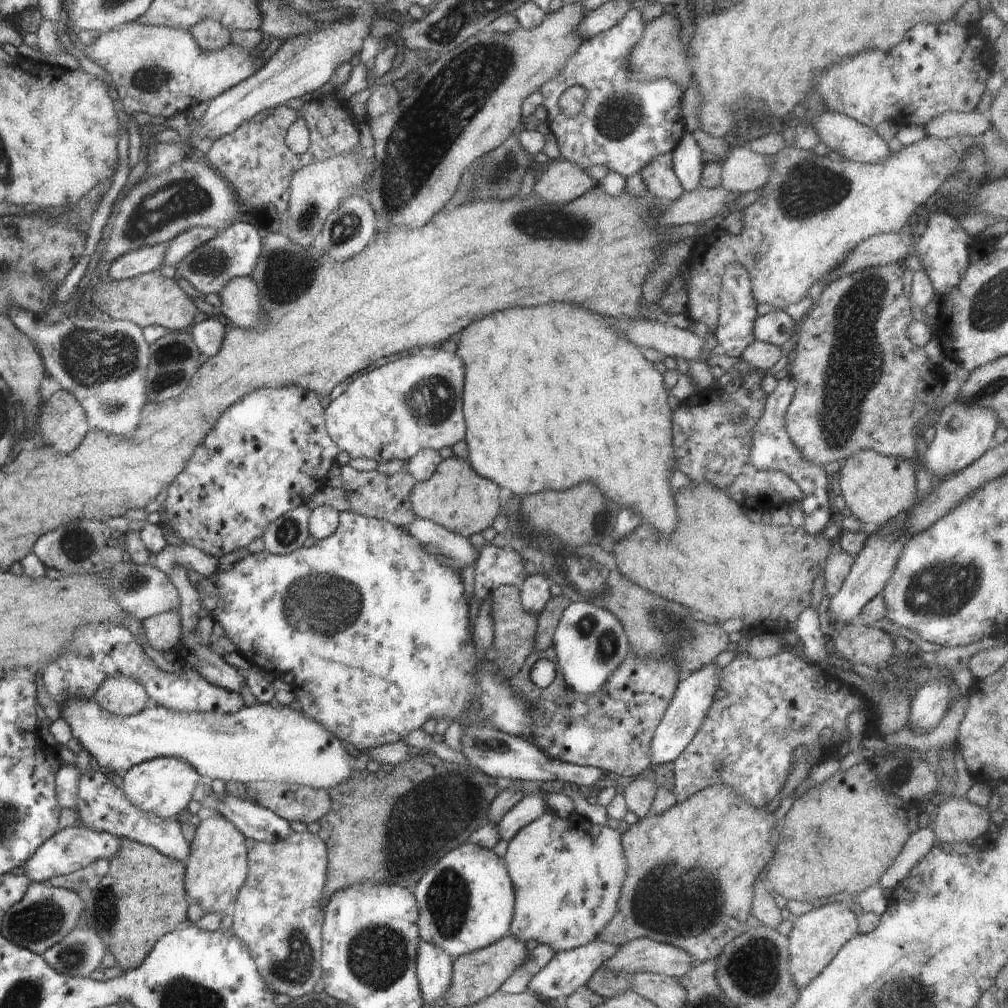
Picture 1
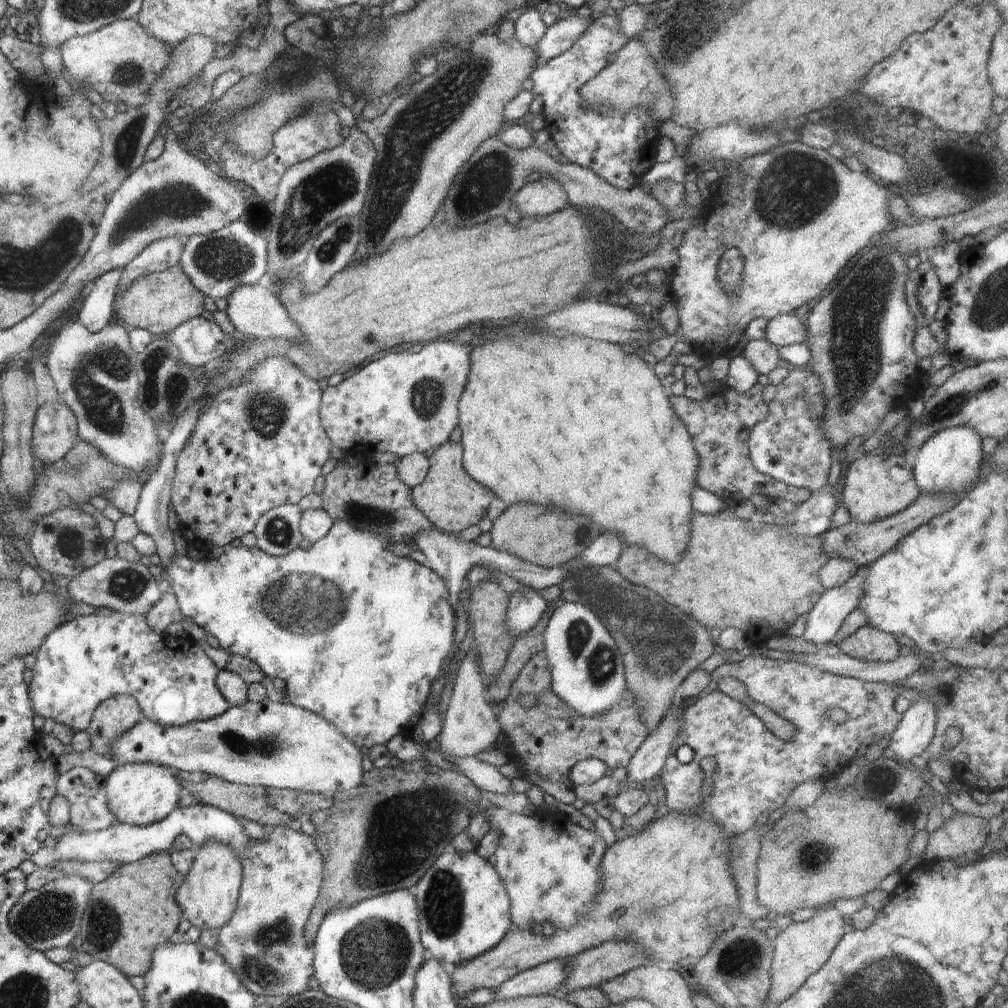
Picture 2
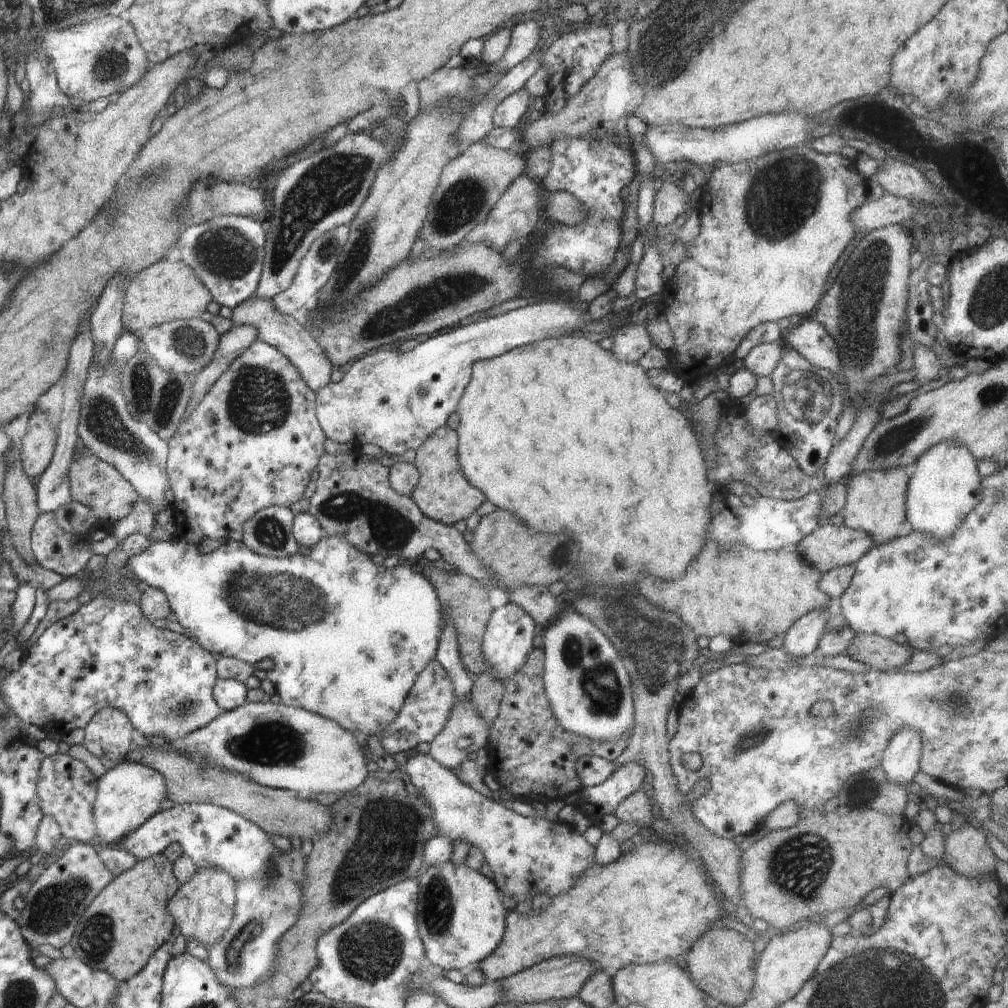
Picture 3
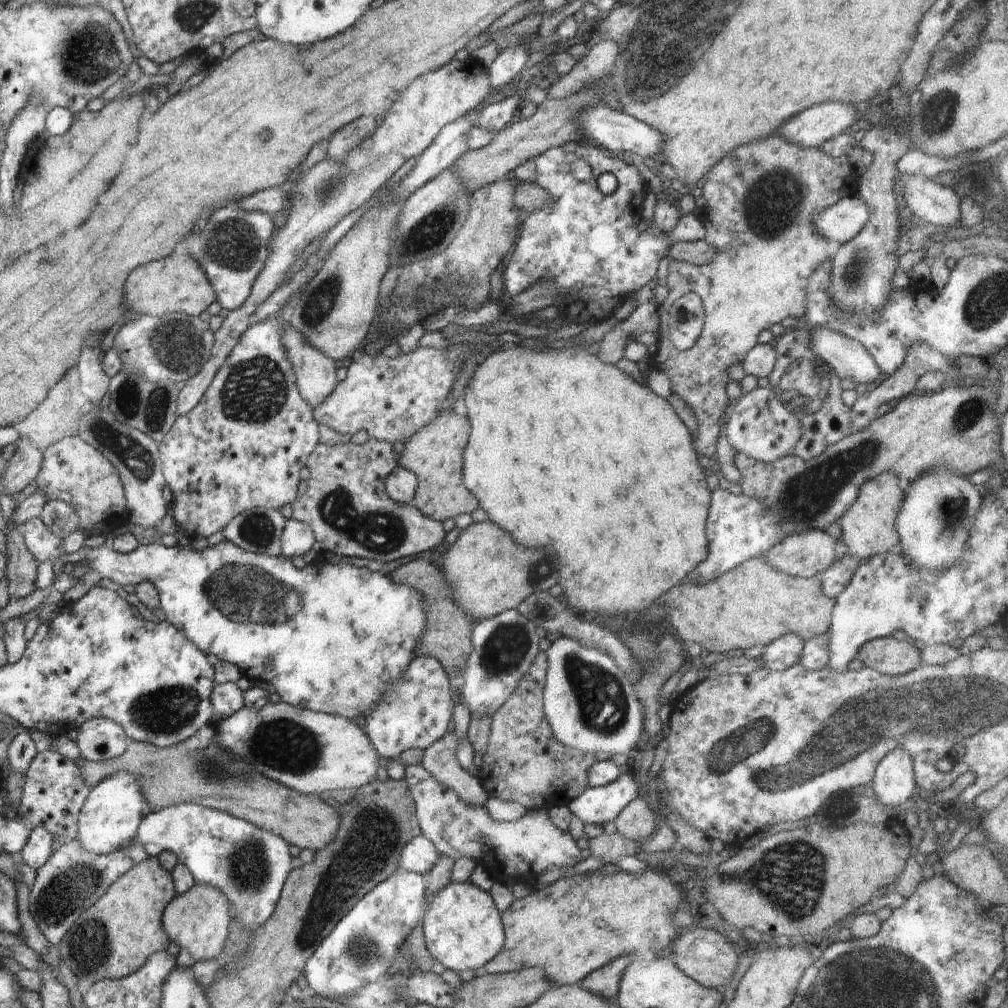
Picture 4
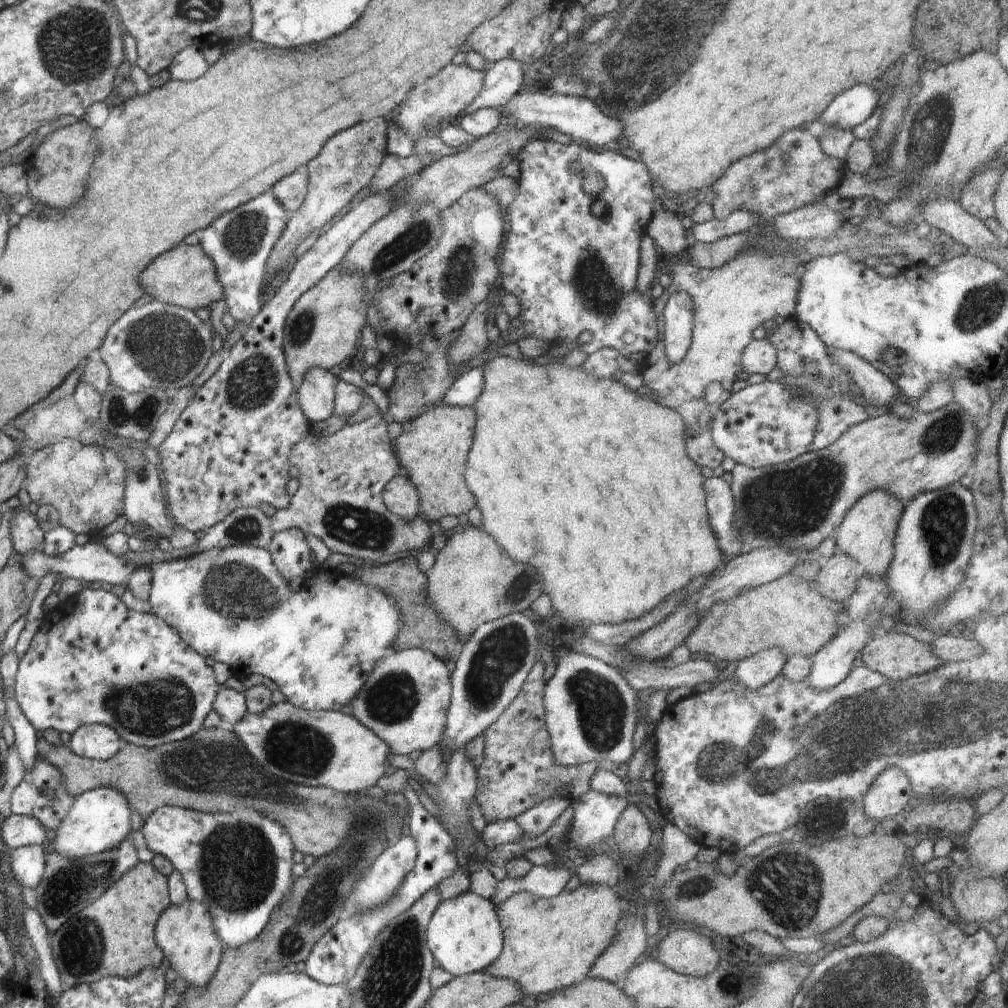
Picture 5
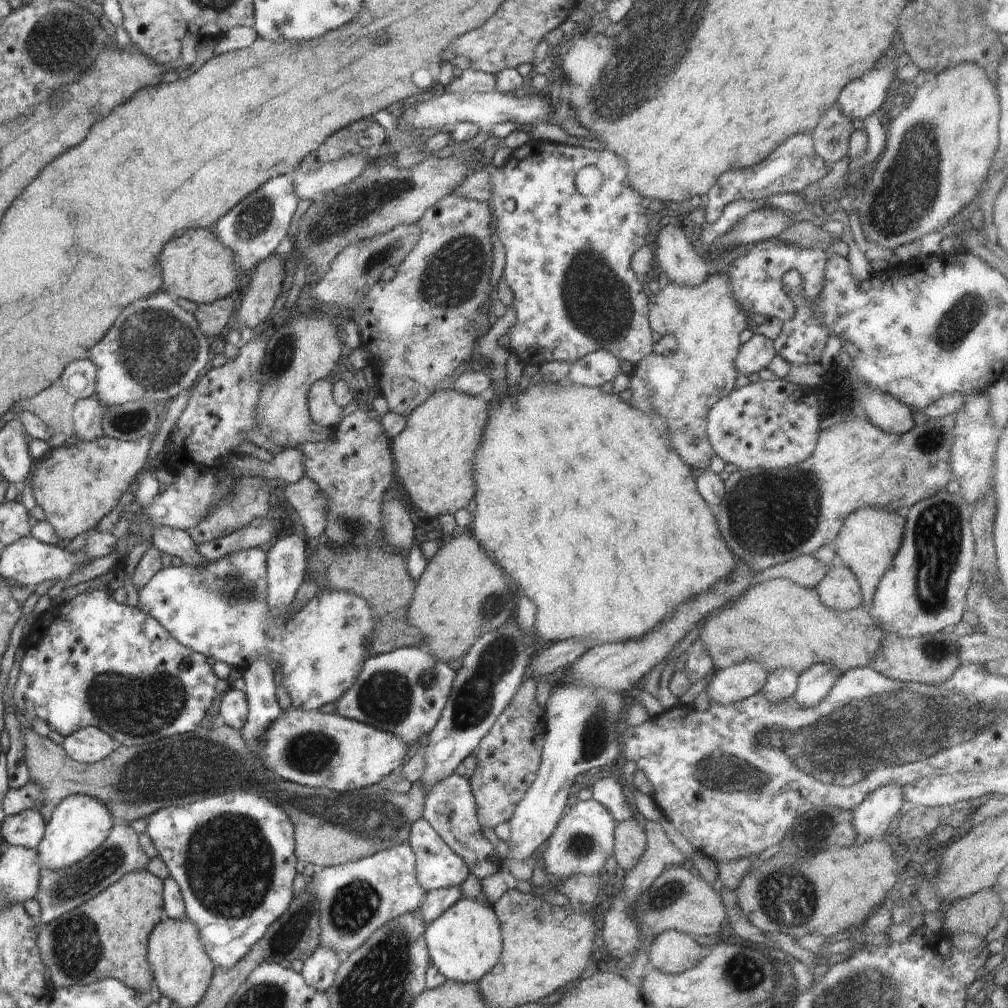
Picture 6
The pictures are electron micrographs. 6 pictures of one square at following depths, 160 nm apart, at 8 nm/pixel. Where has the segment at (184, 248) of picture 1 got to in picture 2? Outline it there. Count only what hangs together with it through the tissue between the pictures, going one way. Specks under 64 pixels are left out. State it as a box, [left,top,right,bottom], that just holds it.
[117,236,186,296]

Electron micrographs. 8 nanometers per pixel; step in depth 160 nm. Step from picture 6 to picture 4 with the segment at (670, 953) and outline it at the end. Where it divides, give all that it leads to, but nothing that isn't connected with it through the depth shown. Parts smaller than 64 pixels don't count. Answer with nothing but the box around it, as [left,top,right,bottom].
[670,927,738,990]

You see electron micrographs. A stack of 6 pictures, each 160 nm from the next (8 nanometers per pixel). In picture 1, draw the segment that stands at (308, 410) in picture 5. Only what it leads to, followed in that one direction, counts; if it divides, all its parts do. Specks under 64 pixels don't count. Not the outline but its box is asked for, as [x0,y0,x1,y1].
[219,277,265,329]

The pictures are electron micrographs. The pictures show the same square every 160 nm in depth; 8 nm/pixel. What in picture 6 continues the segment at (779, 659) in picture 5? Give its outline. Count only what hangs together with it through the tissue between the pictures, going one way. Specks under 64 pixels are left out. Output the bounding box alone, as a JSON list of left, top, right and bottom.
[704,662,768,704]

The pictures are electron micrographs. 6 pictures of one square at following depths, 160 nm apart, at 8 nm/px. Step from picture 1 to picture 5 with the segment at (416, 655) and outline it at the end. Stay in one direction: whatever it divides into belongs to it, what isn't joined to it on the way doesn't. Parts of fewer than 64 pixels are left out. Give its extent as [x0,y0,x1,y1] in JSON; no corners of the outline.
[22,542,403,711]

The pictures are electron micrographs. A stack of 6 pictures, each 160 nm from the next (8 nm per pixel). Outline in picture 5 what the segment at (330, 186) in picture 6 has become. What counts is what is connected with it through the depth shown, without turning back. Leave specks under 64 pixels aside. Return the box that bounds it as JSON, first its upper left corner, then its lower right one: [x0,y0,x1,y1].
[270,172,308,212]

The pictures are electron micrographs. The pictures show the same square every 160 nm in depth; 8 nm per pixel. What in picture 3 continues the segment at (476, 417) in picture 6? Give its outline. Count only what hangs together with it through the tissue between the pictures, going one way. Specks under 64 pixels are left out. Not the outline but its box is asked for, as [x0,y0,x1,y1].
[410,425,487,525]

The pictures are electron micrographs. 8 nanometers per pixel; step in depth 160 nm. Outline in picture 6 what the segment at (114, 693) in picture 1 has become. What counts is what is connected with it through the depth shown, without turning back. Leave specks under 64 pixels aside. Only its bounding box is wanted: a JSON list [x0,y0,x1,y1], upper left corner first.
[61,726,118,763]

